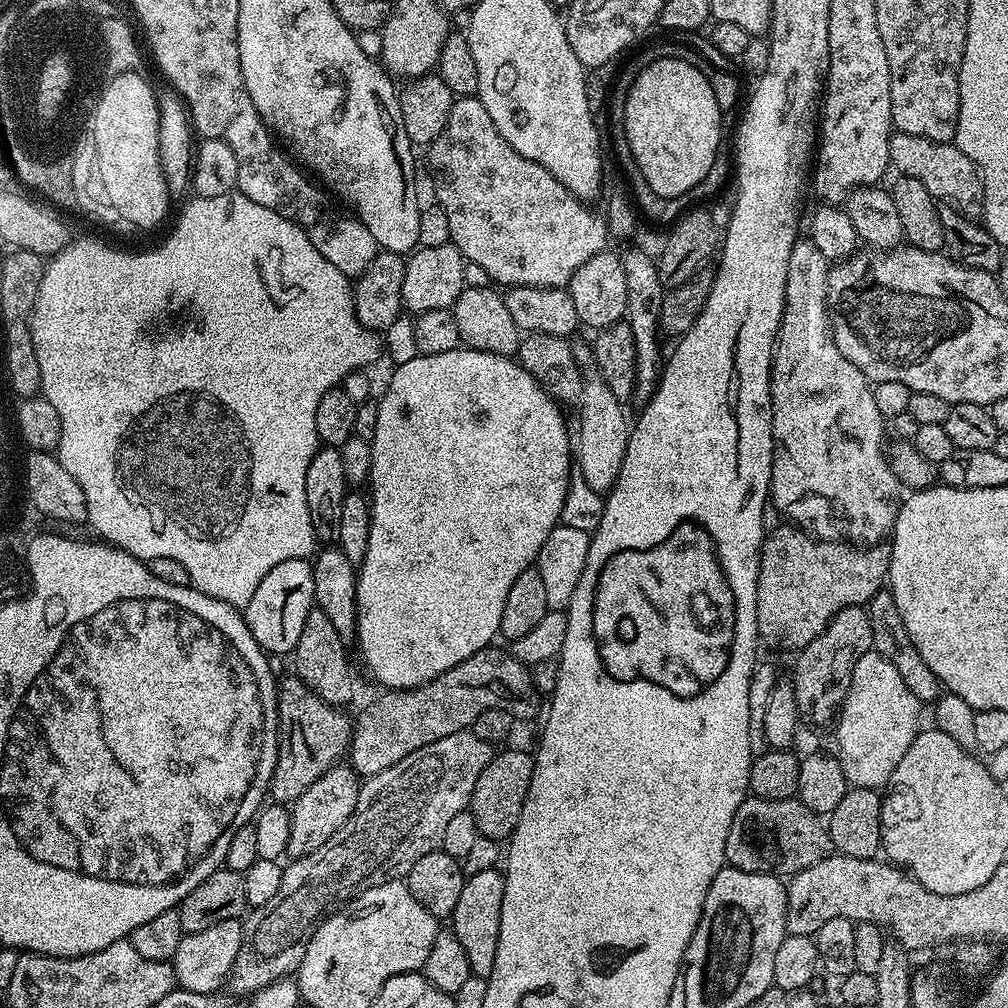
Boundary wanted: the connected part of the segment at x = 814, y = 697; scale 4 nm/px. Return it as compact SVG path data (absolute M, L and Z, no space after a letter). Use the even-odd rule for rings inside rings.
M864 606L838 610L838 614L832 617L831 622L826 626L826 630L822 634L818 634L818 638L814 638L814 642L810 642L806 647L799 649L797 656L800 657L796 660L796 669L792 672L790 683L794 690L798 710L807 723L809 720L812 724L829 723L828 725L831 725L837 719L840 705L844 703L848 693L850 678L854 674L854 666L858 662L858 658L862 658L862 654L870 651L873 651L870 618L868 617L868 609Z

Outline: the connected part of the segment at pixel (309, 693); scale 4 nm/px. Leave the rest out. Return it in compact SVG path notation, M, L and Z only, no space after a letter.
M289 674L279 681L276 689L276 715L280 737L280 752L270 785L270 796L275 803L285 806L296 801L326 770L330 770L349 751L354 727L347 711L335 704L327 704L318 694L307 688L299 676Z

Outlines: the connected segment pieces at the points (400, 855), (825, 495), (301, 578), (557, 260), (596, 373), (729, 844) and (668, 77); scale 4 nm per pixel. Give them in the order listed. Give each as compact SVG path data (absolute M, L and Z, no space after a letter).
M465 730L450 734L450 738L438 738L438 742L430 742L430 746L422 746L406 754L402 762L382 770L377 776L367 777L360 785L358 806L351 821L339 828L322 846L318 846L318 850L295 857L292 865L284 868L282 886L278 886L276 899L247 913L242 924L242 946L226 981L227 991L250 998L258 990L270 986L270 982L295 973L321 917L331 916L361 892L407 877L410 866L414 866L422 854L437 851L443 842L446 826L456 814L471 805L474 782L478 782L478 774L486 770L493 755L493 745L475 736L472 731Z
M798 238L794 242L790 250L790 266L786 266L786 294L784 295L784 317L780 319L780 331L776 338L776 347L772 357L772 441L775 442L776 448L772 452L772 487L770 489L770 504L771 507L776 507L782 515L785 516L785 521L791 522L800 531L808 533L809 536L815 536L818 540L839 540L857 546L871 546L881 543L891 533L893 526L896 525L896 515L902 503L902 485L900 479L894 474L894 470L888 465L888 454L886 451L886 443L884 444L884 432L886 436L886 421L882 414L878 414L878 405L874 403L874 394L872 393L872 384L862 374L862 370L858 370L858 366L854 366L854 362L841 354L838 346L832 337L832 324L830 323L830 309L828 306L828 270L830 261L824 257L822 250L818 250L818 246L814 246L814 242L810 238Z
M307 559L278 562L262 582L258 582L258 590L254 590L254 598L242 609L244 621L252 637L265 653L295 653L296 643L302 634L302 626L306 626L306 614L314 606L314 574L312 564Z
M476 96L453 99L442 134L438 134L427 152L428 172L436 191L434 200L446 214L446 222L450 222L450 241L464 255L465 261L478 262L478 266L486 270L489 281L503 286L564 288L582 262L590 262L594 254L609 247L605 217L595 216L588 209L591 207L572 196L550 170L538 166L538 162L530 162L530 158L522 158L522 154L498 134L498 126L494 126L490 114L486 114L486 106L482 106Z
M591 343L571 345L572 353L576 359L576 365L584 378L582 394L578 401L580 408L580 433L574 436L574 460L580 466L582 477L591 490L601 494L607 494L614 486L618 474L622 470L622 458L626 454L628 445L628 434L630 431L630 420L624 417L624 407L606 386L600 369L596 366L594 348Z
M745 798L742 806L734 814L730 822L730 834L726 834L725 861L731 867L747 872L771 872L773 876L791 878L796 873L822 862L834 849L828 833L827 823L817 813L811 812L799 799L791 800L757 800Z
M661 55L661 60L652 60L640 73L636 76L636 81L628 88L628 97L624 100L624 125L622 131L628 139L630 146L630 154L632 155L632 164L635 171L642 174L642 178L646 178L646 182L650 182L650 190L656 196L686 196L696 189L706 178L706 174L710 170L710 166L714 166L714 158L722 150L720 144L720 119L722 113L718 106L718 98L714 98L714 90L710 86L710 82L702 74L702 70L698 70L688 60L679 60L673 56Z

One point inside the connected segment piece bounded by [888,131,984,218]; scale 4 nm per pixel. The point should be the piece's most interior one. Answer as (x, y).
(951, 177)

